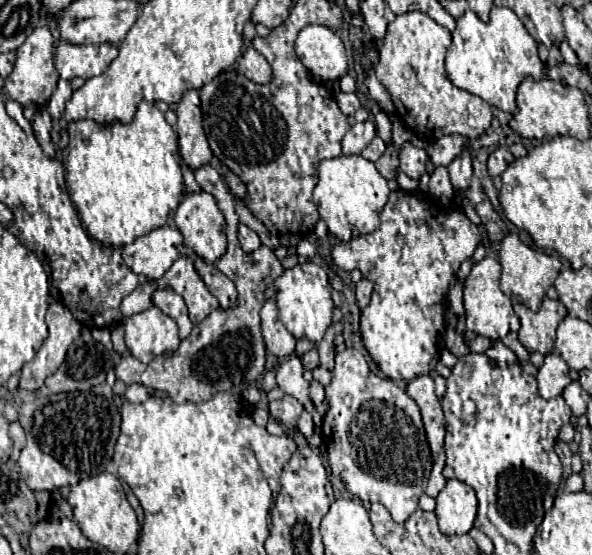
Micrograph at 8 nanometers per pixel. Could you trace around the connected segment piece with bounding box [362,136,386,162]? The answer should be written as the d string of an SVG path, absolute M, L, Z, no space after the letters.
M376 136L368 146L366 146L366 150L362 152L362 156L366 158L366 160L372 160L372 162L376 162L382 154L384 154L384 150L386 150L386 144Z

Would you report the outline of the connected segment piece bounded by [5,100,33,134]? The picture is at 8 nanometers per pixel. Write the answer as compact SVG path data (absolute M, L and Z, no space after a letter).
M7 100L5 107L9 116L11 116L27 134L33 134L31 124L24 117L23 107L20 104L16 101Z

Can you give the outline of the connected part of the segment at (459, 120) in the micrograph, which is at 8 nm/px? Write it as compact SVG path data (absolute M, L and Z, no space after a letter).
M406 12L388 24L384 44L378 50L378 80L390 92L390 96L398 100L408 128L428 140L438 140L446 134L460 134L472 140L478 138L492 120L492 108L482 98L456 88L448 80L444 70L444 56L450 42L450 30L436 24L428 14Z

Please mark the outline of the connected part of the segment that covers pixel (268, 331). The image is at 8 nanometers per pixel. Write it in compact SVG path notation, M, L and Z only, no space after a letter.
M274 300L264 302L260 310L260 318L262 318L262 336L268 352L272 352L278 358L292 356L296 338L284 328L282 322L278 322L278 308Z

